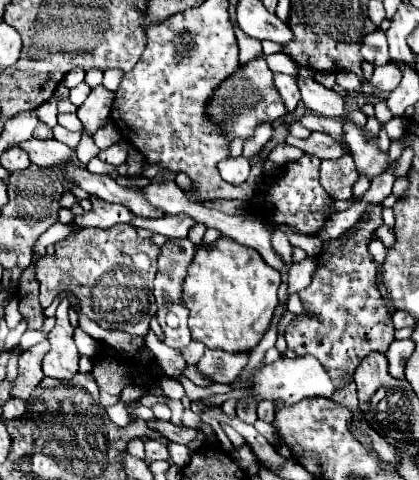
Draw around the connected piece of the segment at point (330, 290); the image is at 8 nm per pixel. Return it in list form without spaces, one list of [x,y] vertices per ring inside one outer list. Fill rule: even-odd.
[[[368,206],[366,212],[360,216],[360,222],[362,224],[358,232],[344,244],[344,248],[336,250],[330,262],[318,262],[312,284],[298,292],[304,310],[314,312],[316,318],[312,320],[300,314],[294,322],[288,324],[284,334],[288,348],[294,350],[298,356],[316,356],[328,370],[336,386],[340,386],[344,378],[354,374],[364,356],[368,356],[372,350],[386,352],[394,340],[394,324],[390,312],[376,288],[378,268],[368,252],[372,232],[382,226],[382,210],[378,206]],[[366,214],[368,220],[362,222]]]

